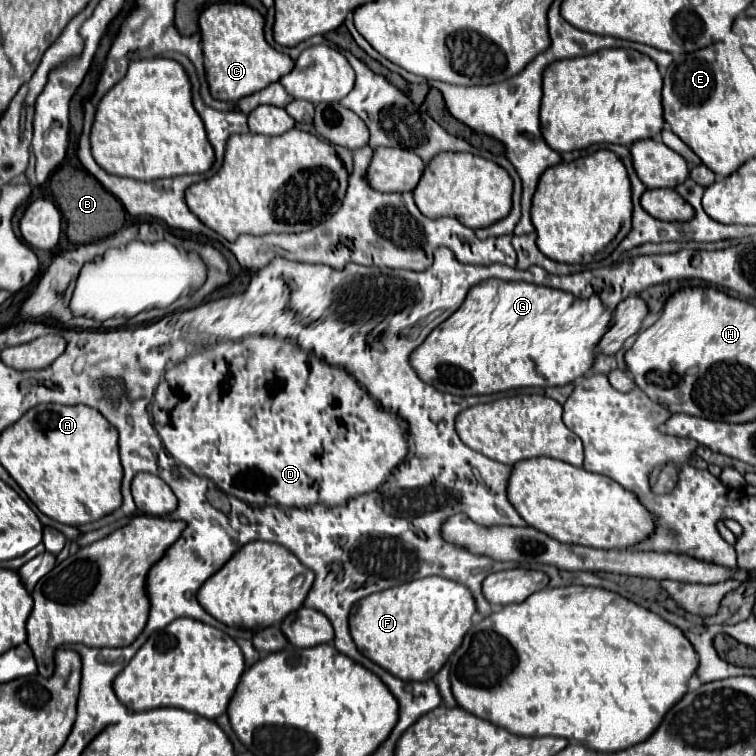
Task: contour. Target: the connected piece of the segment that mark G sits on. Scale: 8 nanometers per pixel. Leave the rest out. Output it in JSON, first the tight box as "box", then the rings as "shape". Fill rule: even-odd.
{"box":[410,279,612,395],"shape":[[[488,279],[474,285],[462,307],[454,311],[450,319],[434,327],[424,343],[412,351],[410,367],[414,367],[424,383],[450,395],[492,395],[518,387],[566,385],[592,369],[596,343],[608,331],[610,319],[612,313],[606,311],[596,295],[590,299],[578,299],[560,289],[548,289],[524,281]]]}

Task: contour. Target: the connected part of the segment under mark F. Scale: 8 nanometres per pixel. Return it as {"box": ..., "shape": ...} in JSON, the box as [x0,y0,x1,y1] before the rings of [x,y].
{"box":[350,577,474,681],"shape":[[[426,577],[384,589],[380,593],[372,593],[362,599],[350,613],[350,635],[362,655],[378,663],[382,669],[390,671],[394,677],[402,681],[426,681],[438,673],[446,659],[460,647],[466,631],[472,627],[474,611],[474,599],[464,585],[444,577]]]}

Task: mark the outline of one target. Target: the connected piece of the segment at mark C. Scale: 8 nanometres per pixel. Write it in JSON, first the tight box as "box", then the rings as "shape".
{"box":[200,3,294,103],"shape":[[[214,3],[208,5],[200,17],[200,43],[204,55],[204,71],[210,95],[220,101],[234,103],[246,95],[252,95],[282,75],[290,73],[294,61],[272,49],[264,39],[264,17],[242,3]]]}

